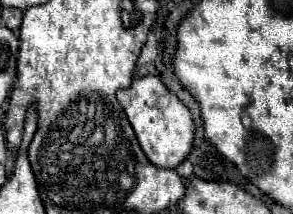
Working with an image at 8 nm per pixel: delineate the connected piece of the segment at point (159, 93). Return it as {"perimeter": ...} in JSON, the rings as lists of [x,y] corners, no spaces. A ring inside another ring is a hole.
{"perimeter":[[[152,75],[134,79],[132,85],[128,89],[120,89],[116,97],[124,107],[124,113],[146,157],[162,169],[174,169],[180,165],[190,153],[194,139],[194,121],[188,107],[174,93],[170,93],[158,77]]]}

